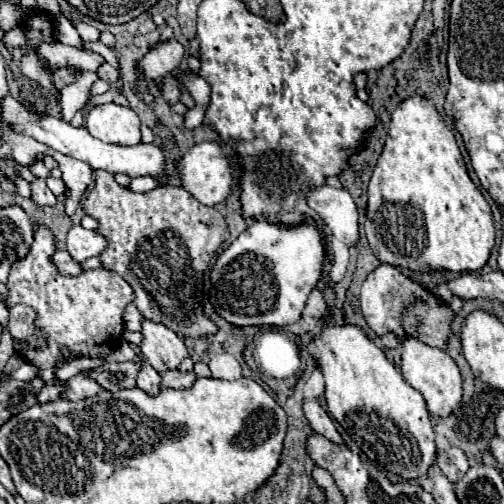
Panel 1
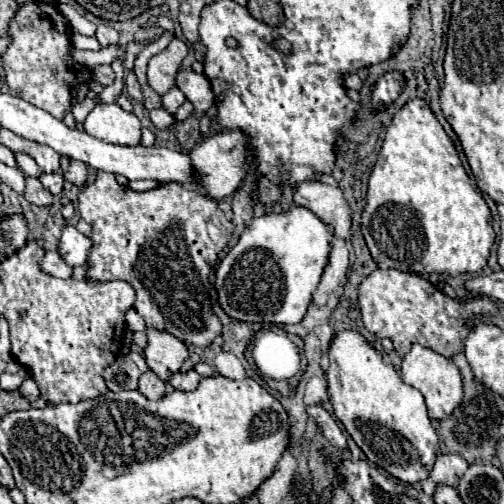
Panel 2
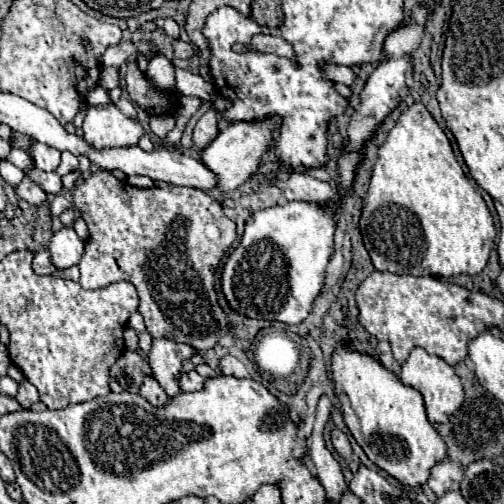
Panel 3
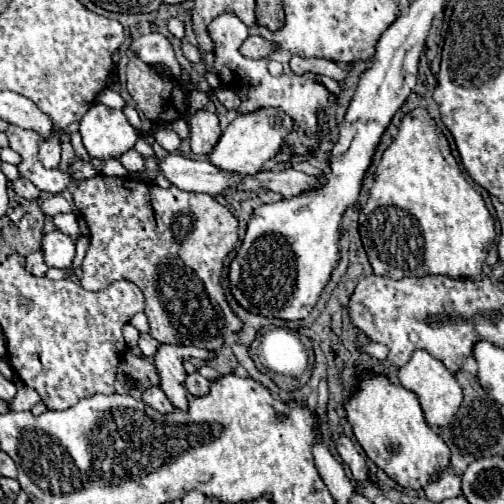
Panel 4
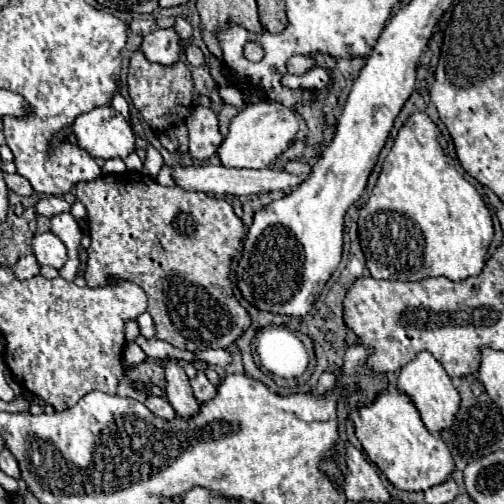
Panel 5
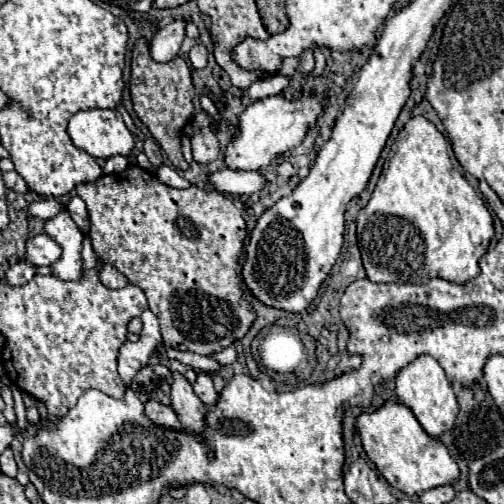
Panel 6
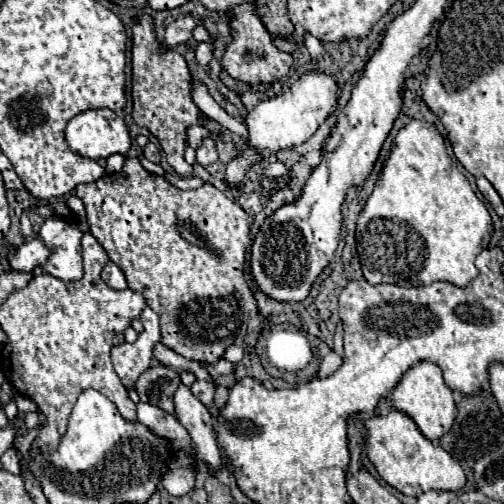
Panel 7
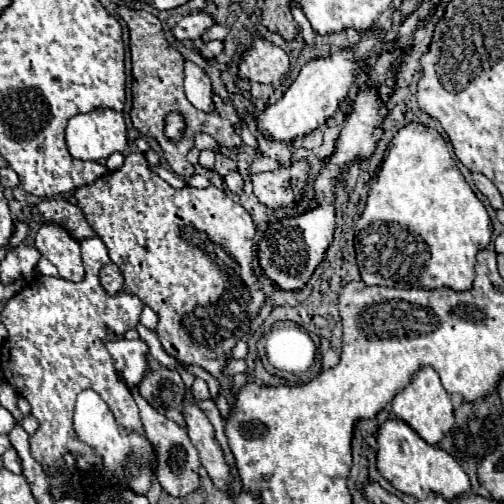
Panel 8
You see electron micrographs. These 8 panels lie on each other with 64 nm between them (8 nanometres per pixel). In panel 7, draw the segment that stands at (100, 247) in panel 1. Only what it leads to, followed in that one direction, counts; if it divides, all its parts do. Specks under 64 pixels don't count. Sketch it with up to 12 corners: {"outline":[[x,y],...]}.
{"outline":[[42,238],[26,240],[10,256],[16,270],[44,266],[52,248]]}

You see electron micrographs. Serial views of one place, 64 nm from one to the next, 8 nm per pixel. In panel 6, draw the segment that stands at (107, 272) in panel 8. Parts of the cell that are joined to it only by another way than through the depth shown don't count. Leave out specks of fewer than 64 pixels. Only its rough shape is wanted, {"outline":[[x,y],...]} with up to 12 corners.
{"outline":[[112,266],[100,272],[102,284],[108,288],[124,288],[126,276]]}

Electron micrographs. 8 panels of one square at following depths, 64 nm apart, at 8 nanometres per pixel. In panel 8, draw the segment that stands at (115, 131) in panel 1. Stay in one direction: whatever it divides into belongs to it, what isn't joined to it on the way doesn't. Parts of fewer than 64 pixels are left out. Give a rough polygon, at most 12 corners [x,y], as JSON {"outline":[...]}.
{"outline":[[98,108],[68,120],[66,144],[78,160],[128,148],[120,112]]}

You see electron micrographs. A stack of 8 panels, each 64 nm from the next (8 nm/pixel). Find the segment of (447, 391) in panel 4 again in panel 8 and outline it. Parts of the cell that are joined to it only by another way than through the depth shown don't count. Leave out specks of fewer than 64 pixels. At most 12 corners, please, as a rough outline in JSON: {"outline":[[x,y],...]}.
{"outline":[[420,368],[394,396],[392,414],[428,444],[454,426],[438,372]]}

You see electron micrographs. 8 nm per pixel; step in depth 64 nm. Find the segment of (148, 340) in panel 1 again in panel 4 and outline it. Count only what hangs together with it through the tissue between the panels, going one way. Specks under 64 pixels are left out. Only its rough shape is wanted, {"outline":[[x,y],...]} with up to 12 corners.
{"outline":[[160,344],[154,366],[176,408],[188,408],[186,358],[210,358],[196,346]]}

